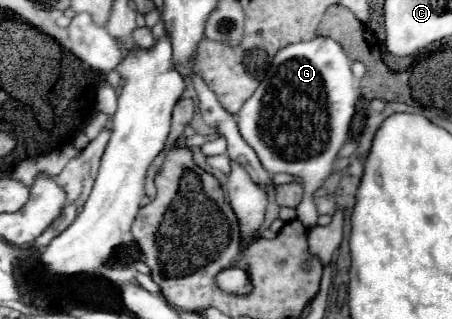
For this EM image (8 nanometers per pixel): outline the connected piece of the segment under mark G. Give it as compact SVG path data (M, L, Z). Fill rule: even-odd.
M332 39L292 43L276 53L266 77L238 113L240 135L256 151L264 169L270 175L290 173L302 179L304 201L296 211L306 229L316 227L314 191L330 177L356 113L360 91L350 65L344 49Z

